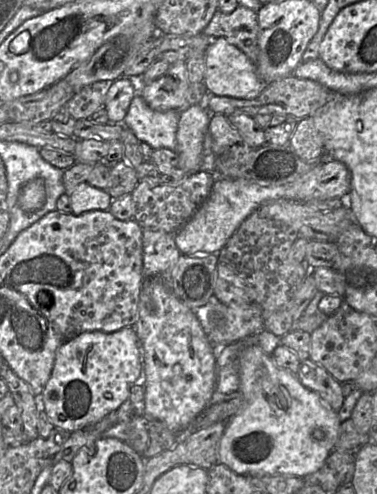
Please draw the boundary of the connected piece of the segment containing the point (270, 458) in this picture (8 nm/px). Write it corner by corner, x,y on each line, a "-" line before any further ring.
258,345
244,347
239,355
240,391
245,398
244,408
226,424
220,441
218,462
240,475
273,476
293,475
305,477
317,472
335,449
341,421
334,411
314,391
304,387
295,373
278,367
272,356

